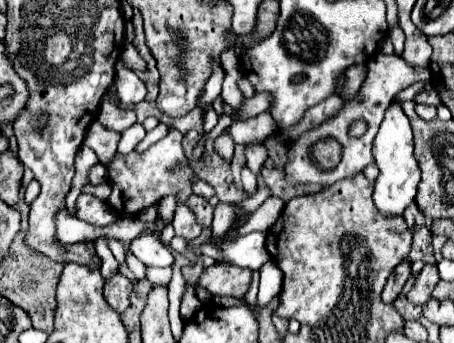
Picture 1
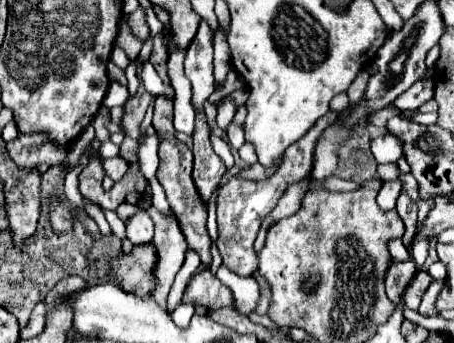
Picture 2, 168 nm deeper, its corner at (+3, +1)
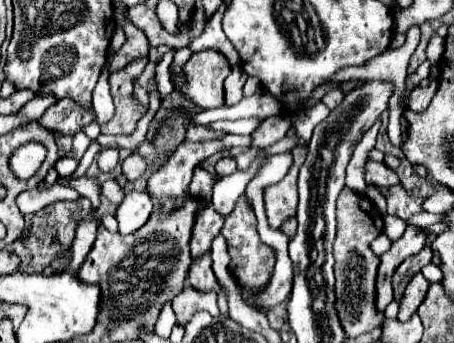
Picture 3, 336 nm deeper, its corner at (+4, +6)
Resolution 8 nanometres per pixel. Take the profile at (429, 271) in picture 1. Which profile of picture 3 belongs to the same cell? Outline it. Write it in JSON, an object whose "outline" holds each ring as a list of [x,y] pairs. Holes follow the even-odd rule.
{"outline":[[[416,274],[416,276],[408,282],[408,286],[406,286],[406,290],[404,290],[404,296],[402,296],[402,300],[400,300],[400,314],[398,314],[398,320],[400,320],[400,322],[406,322],[406,320],[412,318],[412,314],[414,314],[414,312],[418,310],[418,306],[422,304],[428,286],[430,286],[430,282],[428,282],[422,274]]]}

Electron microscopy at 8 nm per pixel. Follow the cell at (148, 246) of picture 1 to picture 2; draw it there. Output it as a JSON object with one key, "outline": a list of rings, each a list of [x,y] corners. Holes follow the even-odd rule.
{"outline":[[[145,211],[133,215],[127,221],[127,239],[137,247],[137,245],[147,245],[153,241],[153,221]]]}

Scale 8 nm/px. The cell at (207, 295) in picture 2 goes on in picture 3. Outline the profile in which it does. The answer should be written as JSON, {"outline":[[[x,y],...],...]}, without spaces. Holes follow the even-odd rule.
{"outline":[[[184,286],[184,290],[176,298],[172,298],[172,308],[178,326],[186,326],[190,318],[200,310],[206,310],[212,316],[220,314],[216,304],[216,294],[200,294],[198,290],[192,290],[192,286]]]}

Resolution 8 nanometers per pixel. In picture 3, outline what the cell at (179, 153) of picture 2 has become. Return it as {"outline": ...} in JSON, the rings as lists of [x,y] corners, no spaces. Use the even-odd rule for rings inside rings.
{"outline":[[[204,254],[200,262],[192,262],[190,272],[188,272],[188,284],[200,292],[220,292],[220,286],[212,272],[210,254]]]}

